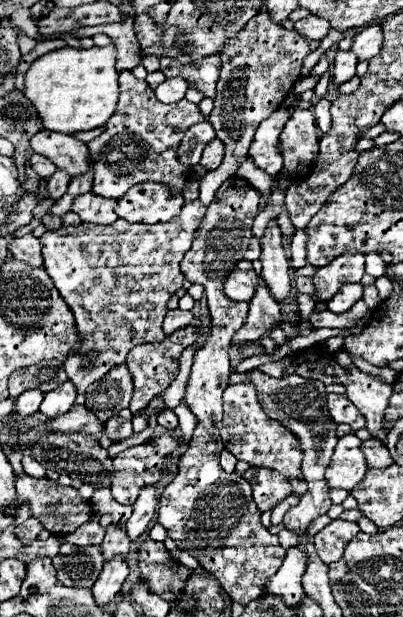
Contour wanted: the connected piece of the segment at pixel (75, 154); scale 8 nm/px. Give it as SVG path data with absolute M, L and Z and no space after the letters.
M40 131L30 139L30 147L70 175L82 175L82 171L88 171L88 149L72 135Z

